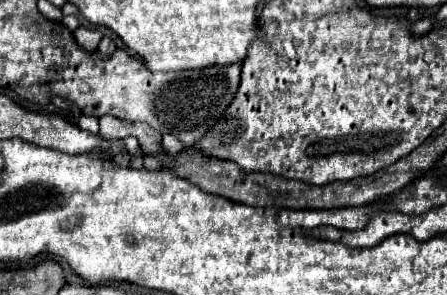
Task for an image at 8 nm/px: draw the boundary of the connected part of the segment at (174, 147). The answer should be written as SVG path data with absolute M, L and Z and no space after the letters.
M168 133L162 136L162 143L163 147L168 150L168 153L171 153L171 155L175 155L175 153L178 153L184 147L177 137Z

